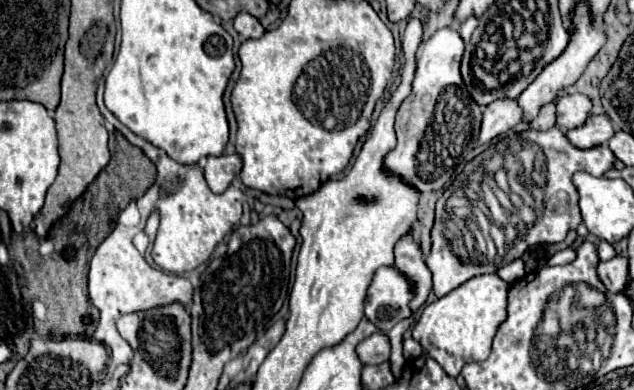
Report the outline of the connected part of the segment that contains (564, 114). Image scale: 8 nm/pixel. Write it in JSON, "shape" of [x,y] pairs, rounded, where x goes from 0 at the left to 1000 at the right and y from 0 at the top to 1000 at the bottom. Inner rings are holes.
{"shape":[[[915,238],[880,249],[877,254],[877,321],[890,336],[915,326],[927,300],[931,274],[934,274],[931,254]]]}

